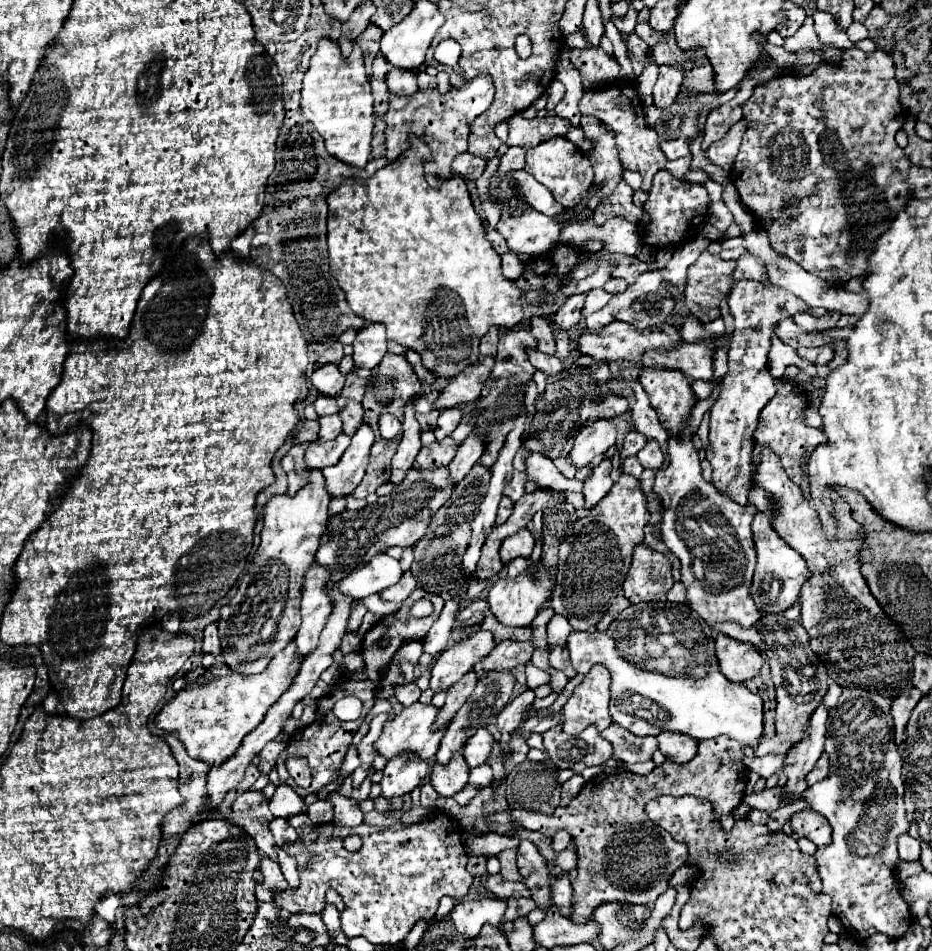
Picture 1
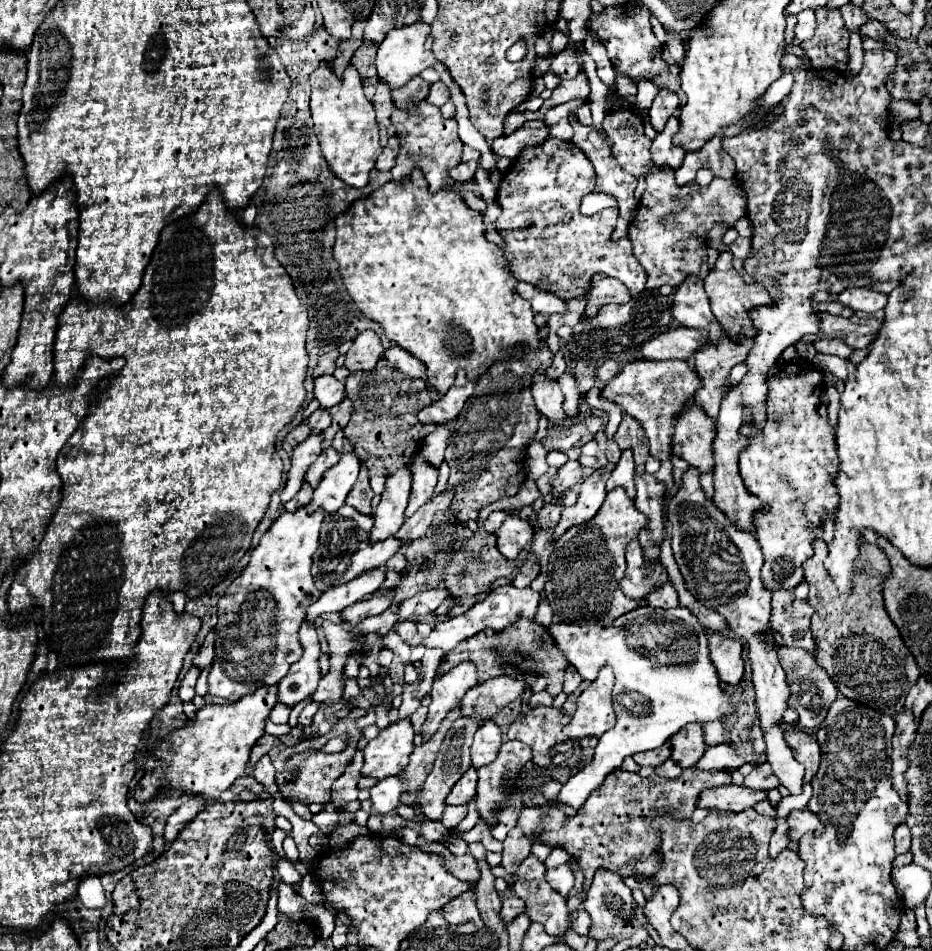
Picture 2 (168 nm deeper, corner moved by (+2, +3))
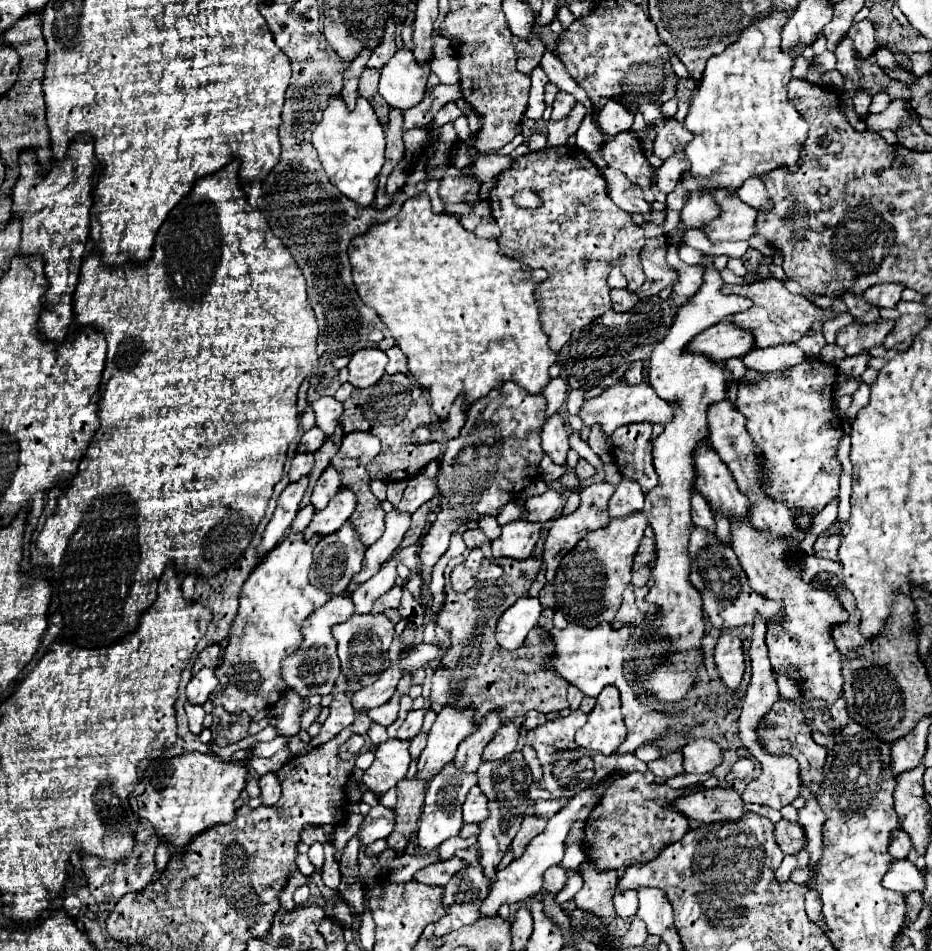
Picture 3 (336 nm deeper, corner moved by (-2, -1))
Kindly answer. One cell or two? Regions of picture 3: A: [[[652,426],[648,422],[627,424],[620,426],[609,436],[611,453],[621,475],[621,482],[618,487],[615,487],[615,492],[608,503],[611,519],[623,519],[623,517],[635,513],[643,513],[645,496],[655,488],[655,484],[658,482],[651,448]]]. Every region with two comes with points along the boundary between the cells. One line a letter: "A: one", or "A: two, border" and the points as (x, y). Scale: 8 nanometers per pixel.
A: two, border (621, 479), (634, 480), (639, 485), (644, 496)

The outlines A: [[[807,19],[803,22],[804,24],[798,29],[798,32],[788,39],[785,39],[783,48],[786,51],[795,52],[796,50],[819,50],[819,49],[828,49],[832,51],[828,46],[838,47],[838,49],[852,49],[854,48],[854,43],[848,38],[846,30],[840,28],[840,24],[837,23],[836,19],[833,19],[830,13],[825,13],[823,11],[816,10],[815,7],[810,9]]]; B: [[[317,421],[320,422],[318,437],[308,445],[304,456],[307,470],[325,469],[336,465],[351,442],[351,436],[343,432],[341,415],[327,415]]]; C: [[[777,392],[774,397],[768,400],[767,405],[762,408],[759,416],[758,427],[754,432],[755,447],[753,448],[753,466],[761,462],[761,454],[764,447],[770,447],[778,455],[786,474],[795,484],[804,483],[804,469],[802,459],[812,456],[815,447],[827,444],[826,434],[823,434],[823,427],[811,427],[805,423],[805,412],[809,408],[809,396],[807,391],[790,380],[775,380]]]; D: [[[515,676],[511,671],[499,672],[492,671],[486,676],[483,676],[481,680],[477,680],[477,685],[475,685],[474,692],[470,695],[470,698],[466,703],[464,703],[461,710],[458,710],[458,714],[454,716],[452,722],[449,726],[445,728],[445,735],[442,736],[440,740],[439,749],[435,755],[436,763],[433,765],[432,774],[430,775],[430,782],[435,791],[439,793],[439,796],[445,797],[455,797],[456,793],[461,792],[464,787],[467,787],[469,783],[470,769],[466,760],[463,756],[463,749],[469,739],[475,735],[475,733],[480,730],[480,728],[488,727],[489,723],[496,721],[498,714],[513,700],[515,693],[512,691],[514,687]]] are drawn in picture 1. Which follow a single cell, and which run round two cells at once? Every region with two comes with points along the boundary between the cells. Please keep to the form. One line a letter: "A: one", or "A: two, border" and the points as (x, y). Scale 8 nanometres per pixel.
A: two, border (809, 11), (815, 34), (822, 42), (828, 45)
B: two, border (342, 432), (330, 440), (315, 442)
C: one
D: two, border (462, 752), (458, 751), (444, 765), (436, 762)

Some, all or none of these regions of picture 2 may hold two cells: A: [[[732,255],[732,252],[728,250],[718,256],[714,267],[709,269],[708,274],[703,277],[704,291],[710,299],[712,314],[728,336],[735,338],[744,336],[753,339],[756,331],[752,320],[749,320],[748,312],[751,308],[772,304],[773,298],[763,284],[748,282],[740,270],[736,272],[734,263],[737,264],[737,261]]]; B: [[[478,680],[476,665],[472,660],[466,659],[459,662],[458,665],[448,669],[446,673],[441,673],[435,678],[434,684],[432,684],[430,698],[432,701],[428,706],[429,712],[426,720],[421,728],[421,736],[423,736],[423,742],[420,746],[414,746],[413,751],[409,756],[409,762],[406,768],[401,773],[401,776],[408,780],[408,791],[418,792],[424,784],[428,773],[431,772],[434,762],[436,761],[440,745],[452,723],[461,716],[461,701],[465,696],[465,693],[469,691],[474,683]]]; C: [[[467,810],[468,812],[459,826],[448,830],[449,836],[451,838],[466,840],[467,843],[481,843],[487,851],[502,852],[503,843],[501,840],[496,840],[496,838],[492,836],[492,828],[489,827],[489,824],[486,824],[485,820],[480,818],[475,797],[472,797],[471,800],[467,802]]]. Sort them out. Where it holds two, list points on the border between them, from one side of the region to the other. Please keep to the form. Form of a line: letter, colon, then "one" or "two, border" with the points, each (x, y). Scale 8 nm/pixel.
A: one
B: two, border (459, 704), (456, 704), (444, 716), (431, 736), (424, 741)
C: two, border (480, 818), (469, 829), (460, 830), (456, 828)

